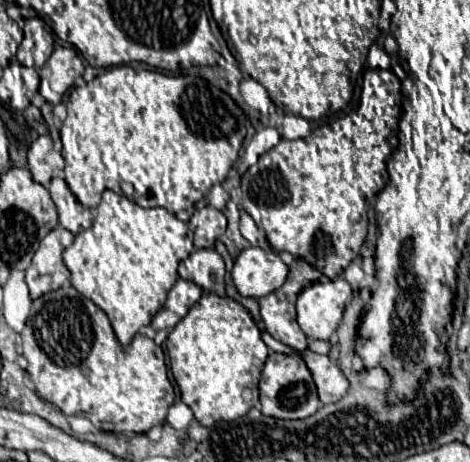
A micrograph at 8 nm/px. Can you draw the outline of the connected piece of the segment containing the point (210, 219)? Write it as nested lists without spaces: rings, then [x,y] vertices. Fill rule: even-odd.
[[[204,207],[197,210],[188,222],[194,234],[193,244],[197,249],[214,248],[216,240],[227,228],[227,219],[221,211]]]

